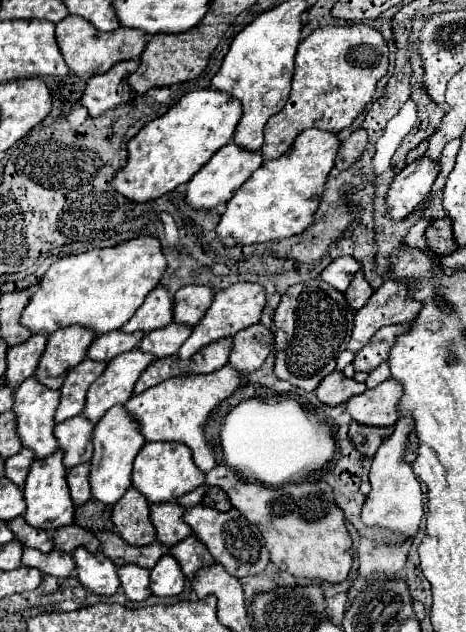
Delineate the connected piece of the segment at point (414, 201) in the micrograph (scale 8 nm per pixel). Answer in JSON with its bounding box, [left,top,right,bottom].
[385,160,441,220]

